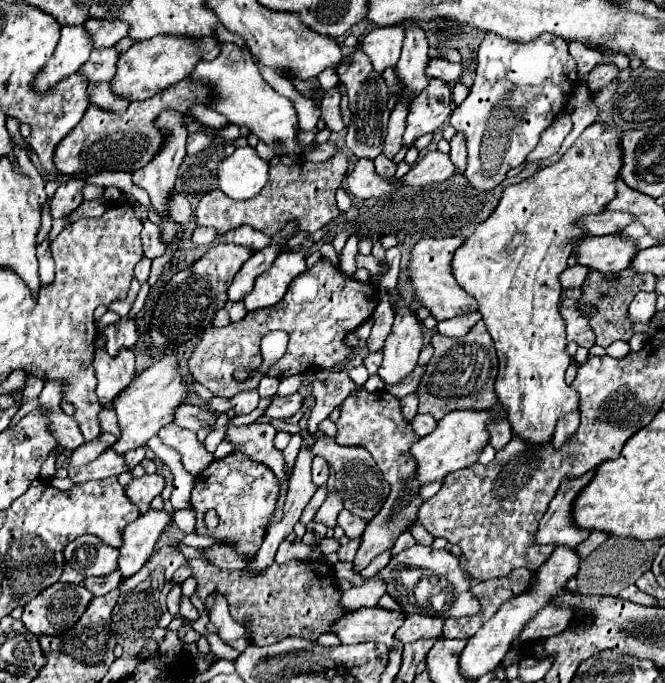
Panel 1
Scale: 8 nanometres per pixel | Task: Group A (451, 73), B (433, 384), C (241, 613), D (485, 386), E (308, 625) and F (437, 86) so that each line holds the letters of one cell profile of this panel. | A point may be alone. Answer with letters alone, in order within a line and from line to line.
A
B D
C E
F

